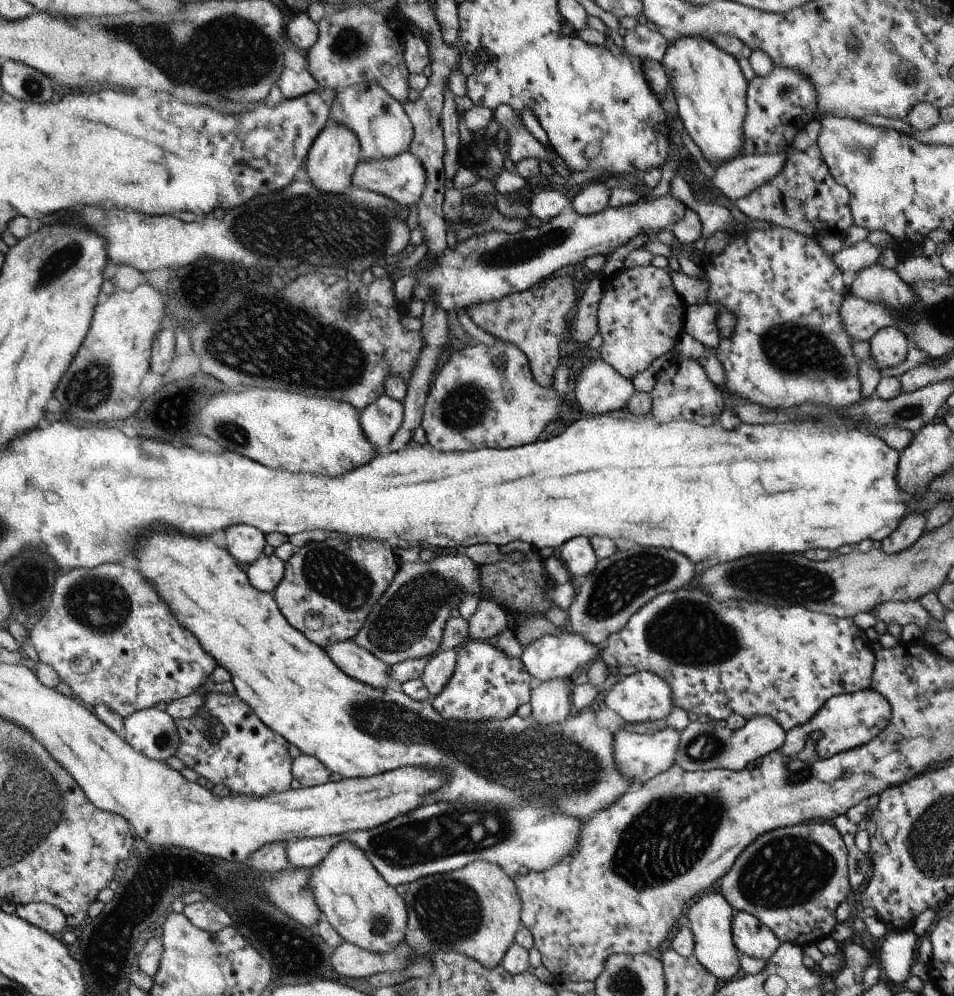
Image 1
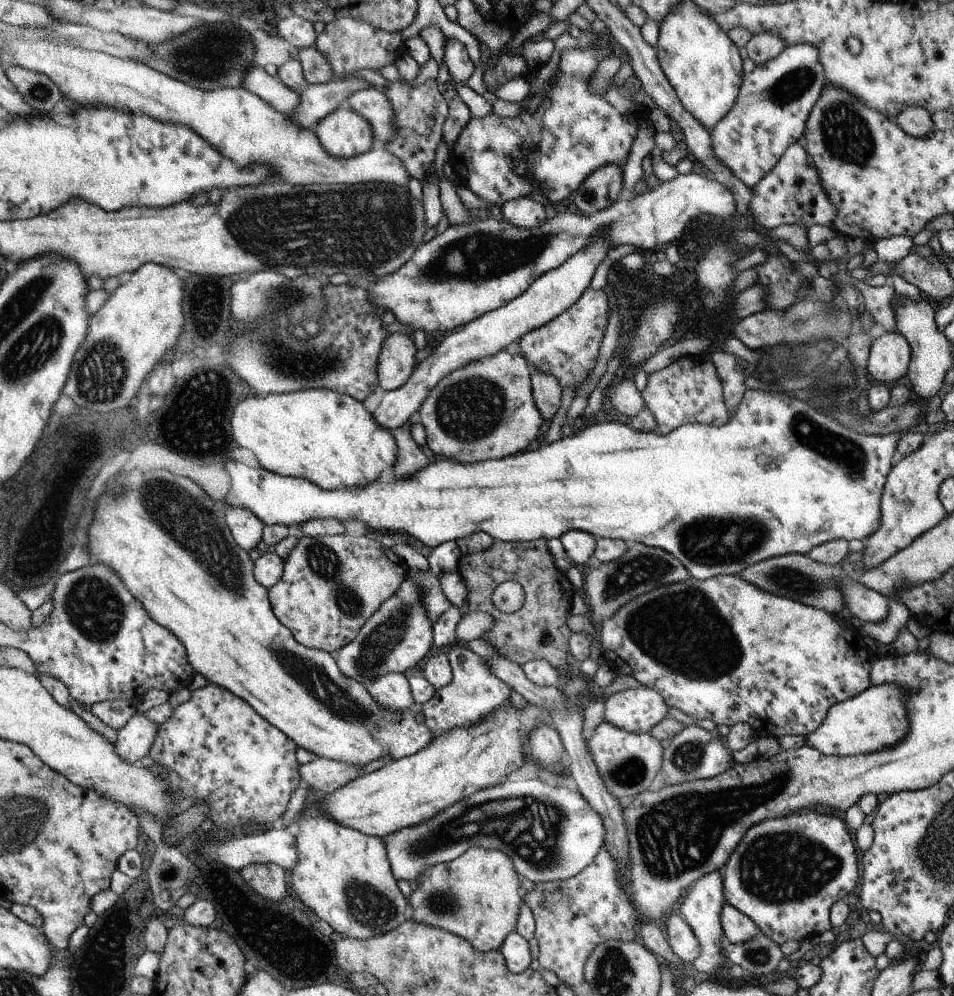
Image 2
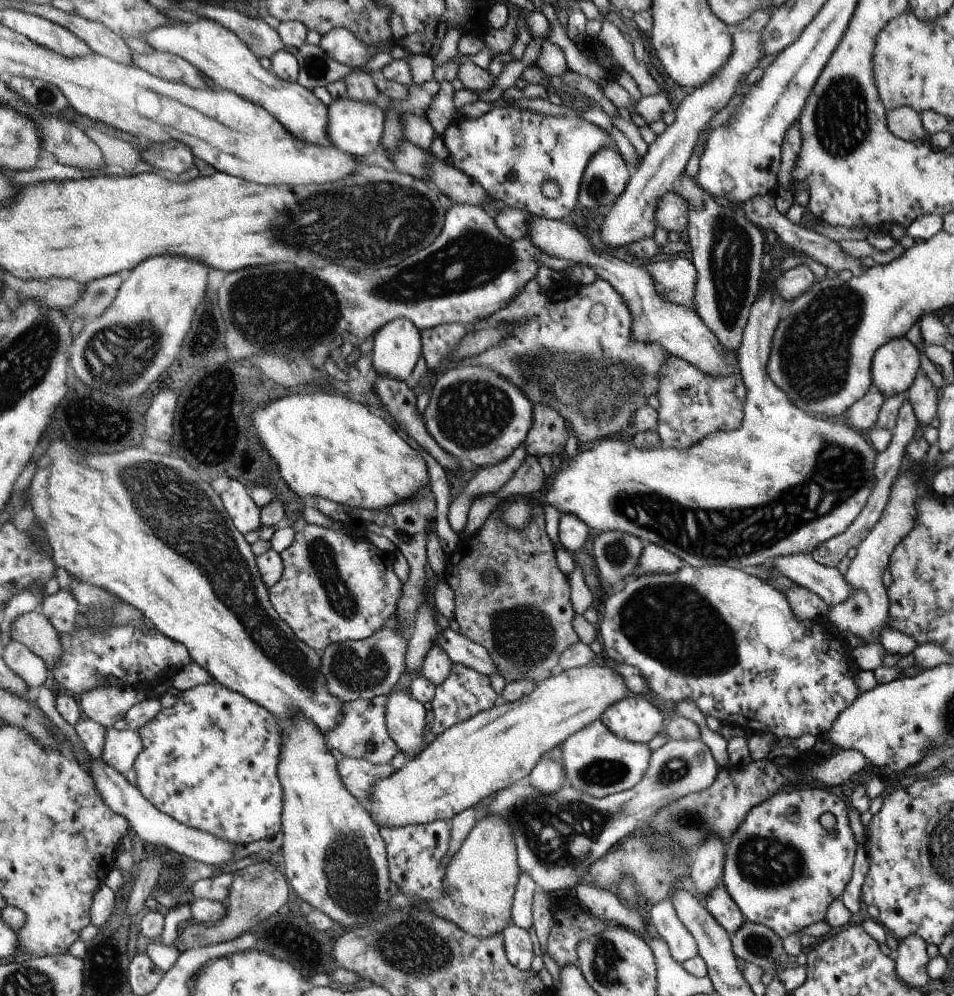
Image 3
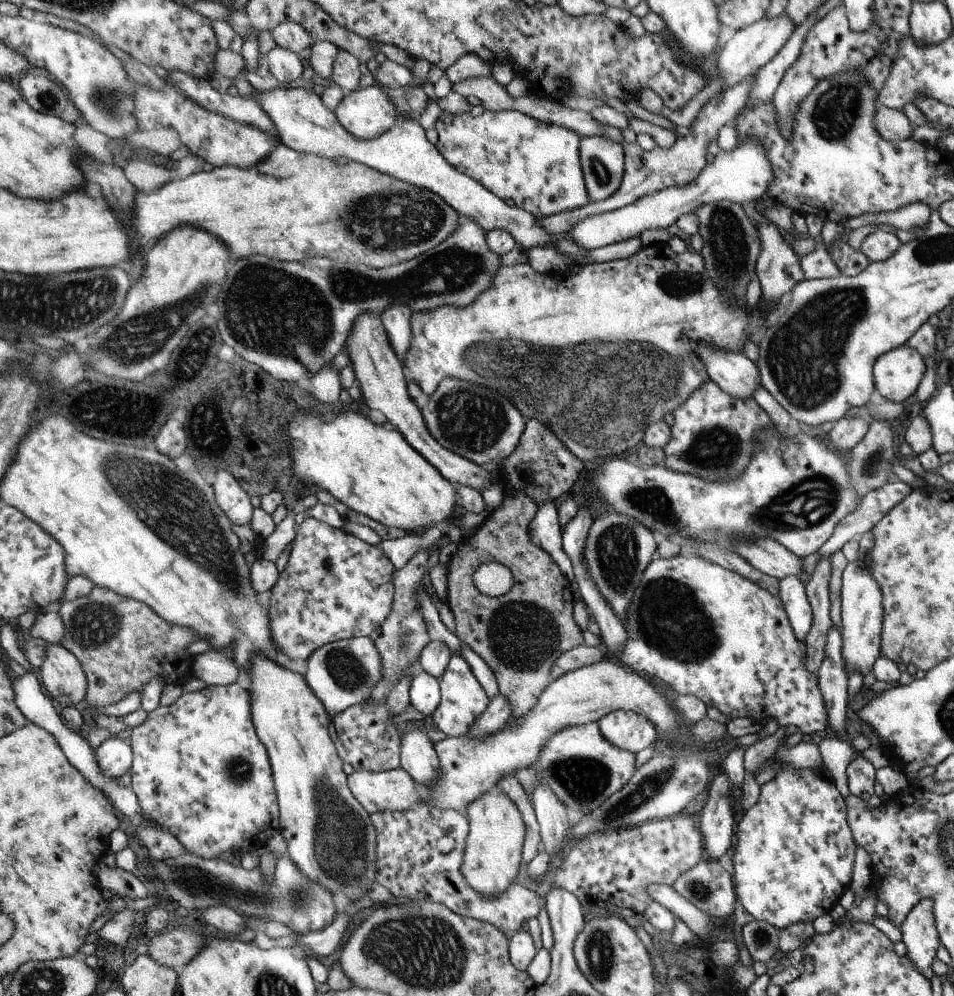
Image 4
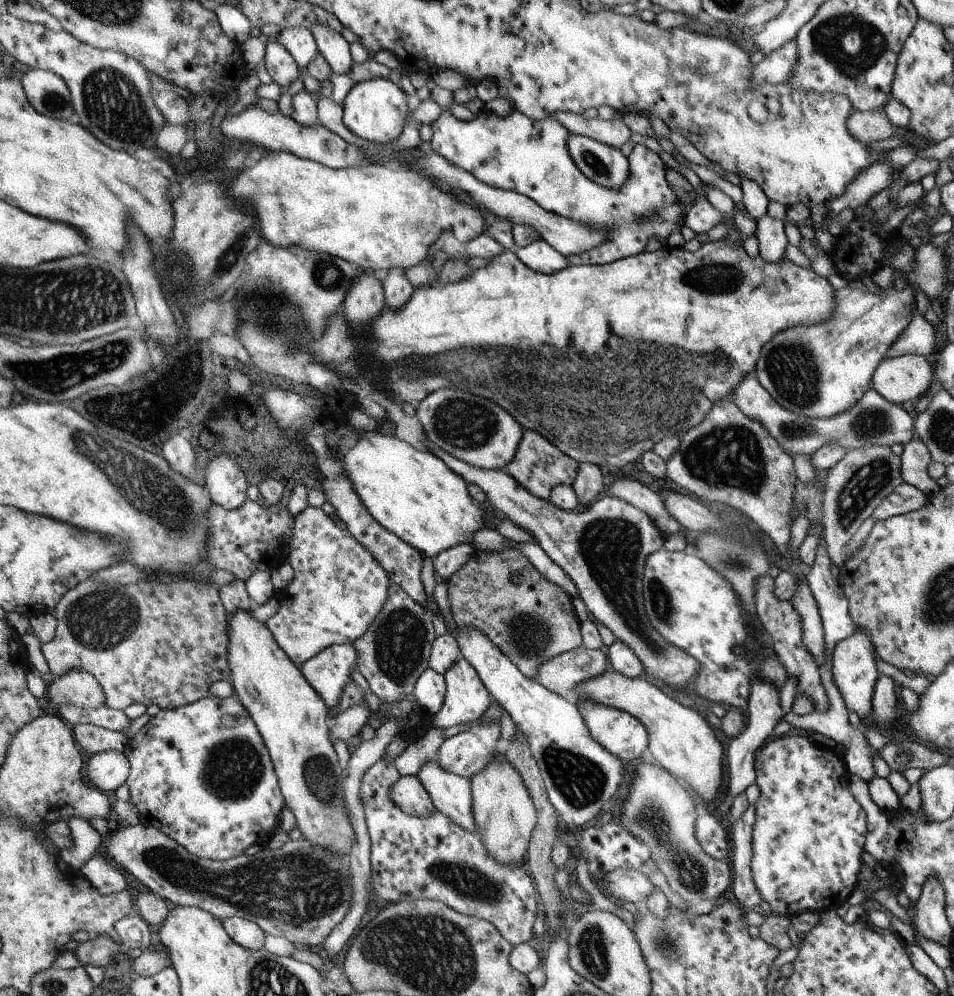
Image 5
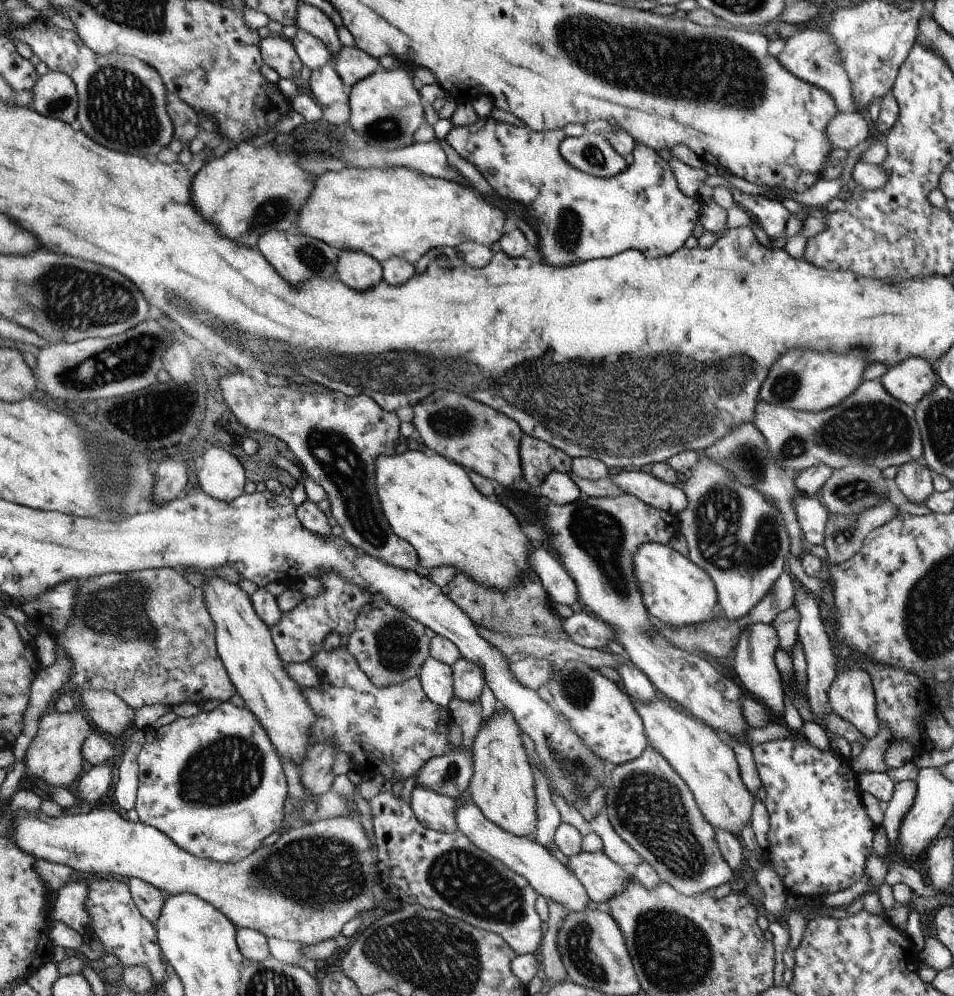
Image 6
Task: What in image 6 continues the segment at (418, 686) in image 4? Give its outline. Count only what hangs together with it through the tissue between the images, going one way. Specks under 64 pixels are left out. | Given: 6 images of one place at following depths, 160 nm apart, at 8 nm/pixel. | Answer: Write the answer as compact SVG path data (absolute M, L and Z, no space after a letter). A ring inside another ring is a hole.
M430 655L419 670L421 685L434 704L447 707L455 697L453 668Z

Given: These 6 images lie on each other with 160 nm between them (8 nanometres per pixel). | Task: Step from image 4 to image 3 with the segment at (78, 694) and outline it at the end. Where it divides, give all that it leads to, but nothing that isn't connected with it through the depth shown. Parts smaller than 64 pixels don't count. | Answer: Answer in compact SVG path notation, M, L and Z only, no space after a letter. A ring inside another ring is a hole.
M36 610L18 617L11 626L14 641L25 644L43 660L48 672L63 658L63 646L52 623Z

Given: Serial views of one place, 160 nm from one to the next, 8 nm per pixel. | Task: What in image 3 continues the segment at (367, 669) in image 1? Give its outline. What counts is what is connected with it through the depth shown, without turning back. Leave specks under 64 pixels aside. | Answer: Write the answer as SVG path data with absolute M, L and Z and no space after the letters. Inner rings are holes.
M400 691L388 694L386 710L387 729L398 750L406 754L406 760L418 756L428 746L423 734L429 728L430 714L410 693Z

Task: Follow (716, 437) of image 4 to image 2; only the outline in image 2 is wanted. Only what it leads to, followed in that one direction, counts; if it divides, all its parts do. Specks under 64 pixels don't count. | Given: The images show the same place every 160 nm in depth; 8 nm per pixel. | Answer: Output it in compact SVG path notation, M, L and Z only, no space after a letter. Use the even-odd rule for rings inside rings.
M709 355L682 356L669 366L647 374L647 386L641 392L646 408L652 411L660 434L668 434L686 423L722 426L732 417L724 397L724 383Z

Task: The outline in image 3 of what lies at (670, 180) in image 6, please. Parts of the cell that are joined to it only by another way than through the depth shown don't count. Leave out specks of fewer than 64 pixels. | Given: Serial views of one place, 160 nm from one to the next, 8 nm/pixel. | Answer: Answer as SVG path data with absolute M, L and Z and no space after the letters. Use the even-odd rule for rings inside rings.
M499 103L478 118L470 119L458 115L442 137L450 162L455 168L464 171L471 180L478 181L495 201L502 200L509 207L524 209L530 214L554 220L569 218L570 212L580 206L581 183L589 160L604 147L613 145L606 132L581 116L537 115L531 111L514 110L504 103ZM544 180L554 180L558 184L560 193L556 198L544 197L541 188Z

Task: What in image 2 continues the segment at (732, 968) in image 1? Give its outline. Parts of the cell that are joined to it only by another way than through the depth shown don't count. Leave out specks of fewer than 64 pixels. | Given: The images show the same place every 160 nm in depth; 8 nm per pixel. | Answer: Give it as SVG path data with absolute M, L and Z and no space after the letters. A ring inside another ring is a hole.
M716 870L704 875L689 888L688 892L684 894L684 899L679 909L684 920L693 928L696 938L700 941L701 955L696 960L693 960L691 964L694 969L698 972L703 972L704 975L710 974L714 976L722 965L726 965L726 956L722 948L725 940L720 920L720 913L725 902L723 878Z

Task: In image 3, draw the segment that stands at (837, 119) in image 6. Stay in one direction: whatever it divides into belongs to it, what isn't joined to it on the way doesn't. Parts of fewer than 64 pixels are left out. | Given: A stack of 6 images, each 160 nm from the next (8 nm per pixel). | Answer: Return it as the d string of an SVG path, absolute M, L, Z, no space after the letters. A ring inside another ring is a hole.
M898 107L886 113L888 128L894 136L905 141L925 140L927 132L923 127L920 112L910 107Z

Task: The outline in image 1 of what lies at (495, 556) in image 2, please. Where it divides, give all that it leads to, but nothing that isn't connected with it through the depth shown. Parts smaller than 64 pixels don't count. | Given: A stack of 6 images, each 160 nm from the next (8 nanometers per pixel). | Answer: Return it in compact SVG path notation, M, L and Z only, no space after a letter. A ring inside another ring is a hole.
M514 541L499 547L500 552L505 555L513 550L521 550L526 554L524 564L511 564L506 560L496 561L490 564L480 565L481 588L485 589L484 599L498 603L504 610L517 615L517 625L514 632L518 642L523 647L535 643L553 634L556 636L561 632L551 620L547 619L546 611L556 606L553 600L547 595L547 591L555 586L546 568L546 561L540 556L540 550L531 544Z

